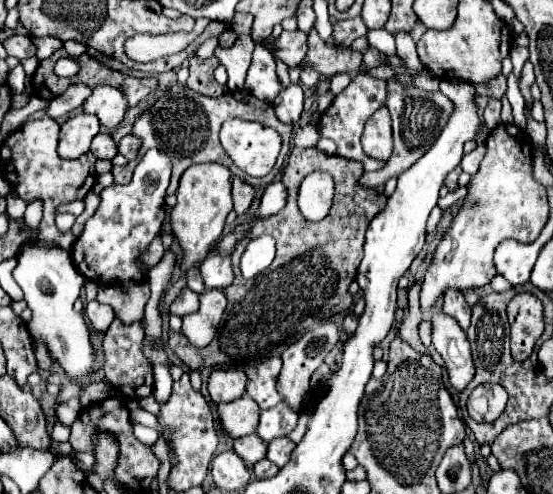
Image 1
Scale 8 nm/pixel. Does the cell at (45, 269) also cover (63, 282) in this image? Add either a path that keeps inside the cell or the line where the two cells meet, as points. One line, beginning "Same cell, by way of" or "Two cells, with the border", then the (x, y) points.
Same cell, by way of (54, 277)

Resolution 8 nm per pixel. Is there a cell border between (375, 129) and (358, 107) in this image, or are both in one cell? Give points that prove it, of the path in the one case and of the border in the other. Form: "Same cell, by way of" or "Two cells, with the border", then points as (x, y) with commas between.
Two cells, with the border (385, 106), (375, 111), (369, 117), (361, 137), (361, 145), (364, 152), (375, 159), (385, 161)

